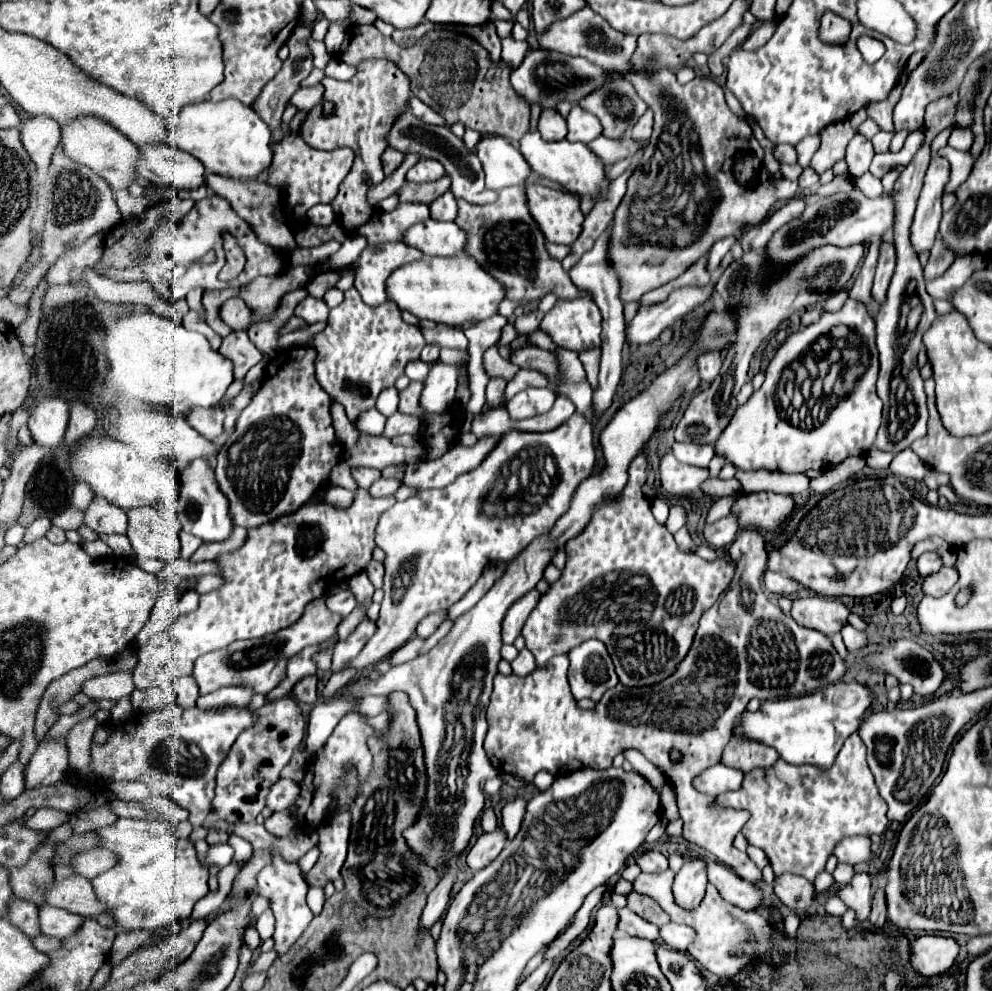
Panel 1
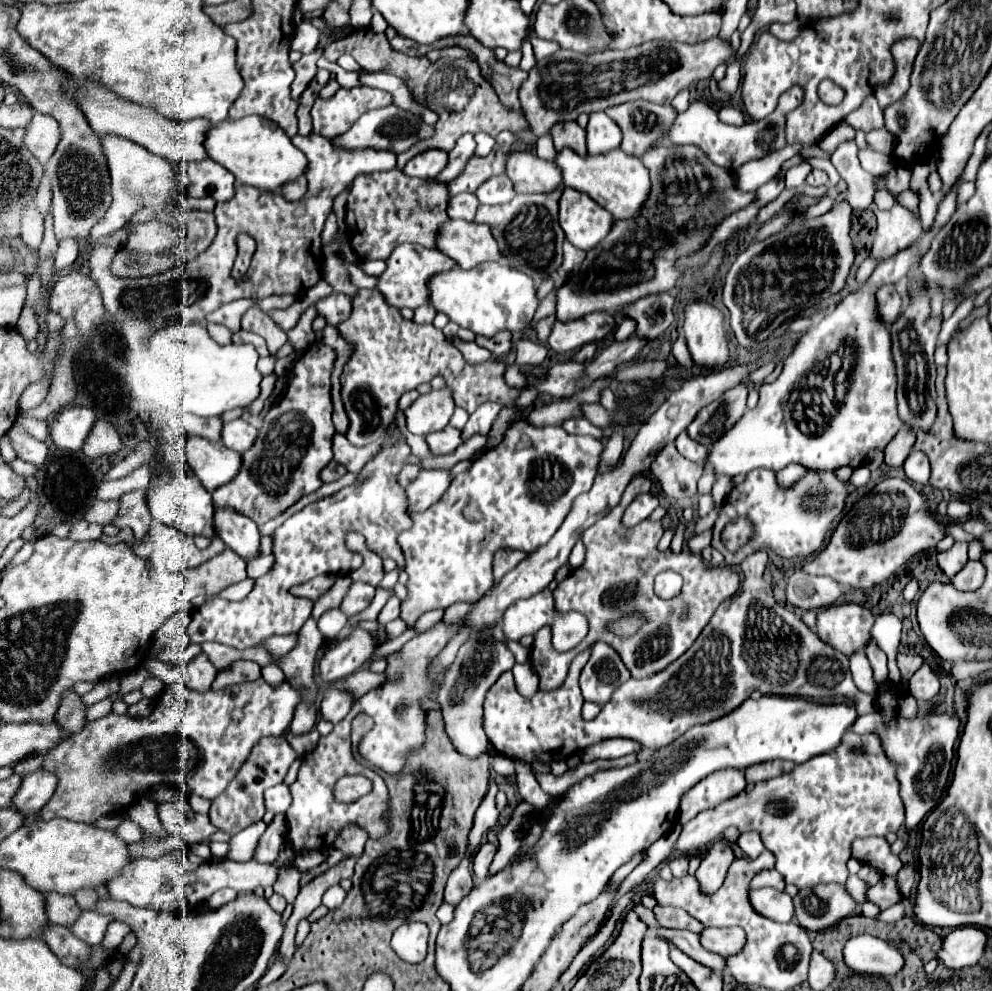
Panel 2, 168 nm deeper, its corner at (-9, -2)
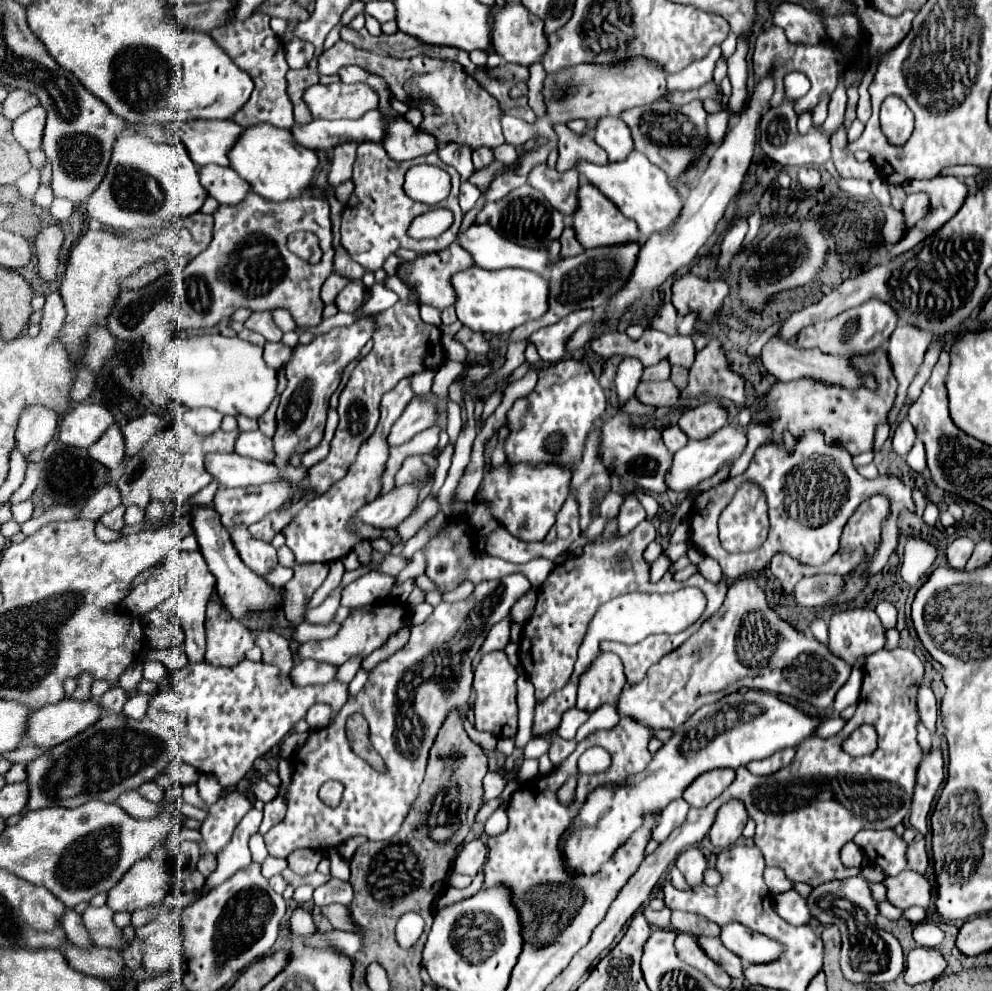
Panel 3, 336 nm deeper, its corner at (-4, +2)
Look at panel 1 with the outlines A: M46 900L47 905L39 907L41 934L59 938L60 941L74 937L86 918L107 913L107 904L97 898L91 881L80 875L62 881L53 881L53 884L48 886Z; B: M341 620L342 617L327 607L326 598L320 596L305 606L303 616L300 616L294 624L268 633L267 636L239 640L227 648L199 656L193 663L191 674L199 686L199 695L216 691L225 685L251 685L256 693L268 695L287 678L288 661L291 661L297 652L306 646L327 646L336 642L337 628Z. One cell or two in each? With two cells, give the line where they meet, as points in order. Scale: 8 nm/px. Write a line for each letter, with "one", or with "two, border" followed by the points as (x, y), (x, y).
A: two, border (47, 905), (59, 907), (85, 918)
B: one

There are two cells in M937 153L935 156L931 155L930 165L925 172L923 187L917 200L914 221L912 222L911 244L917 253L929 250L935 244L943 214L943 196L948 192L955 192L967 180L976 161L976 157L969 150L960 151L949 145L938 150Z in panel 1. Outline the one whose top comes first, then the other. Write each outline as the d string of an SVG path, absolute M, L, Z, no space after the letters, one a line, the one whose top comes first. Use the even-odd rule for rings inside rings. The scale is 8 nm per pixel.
M949 145L938 150L937 153L937 155L942 156L942 158L946 158L949 161L951 169L950 180L948 180L948 184L946 185L946 188L944 188L944 193L955 192L956 189L967 180L968 176L970 176L976 157L974 157L969 150L960 151Z
M931 155L911 227L911 244L917 253L931 249L937 240L944 188L950 180L950 170L946 158Z

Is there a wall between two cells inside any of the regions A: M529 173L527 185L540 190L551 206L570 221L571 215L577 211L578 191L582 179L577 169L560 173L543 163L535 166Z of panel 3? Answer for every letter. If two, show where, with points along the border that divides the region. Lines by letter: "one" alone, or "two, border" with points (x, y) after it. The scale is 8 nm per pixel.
A: one

